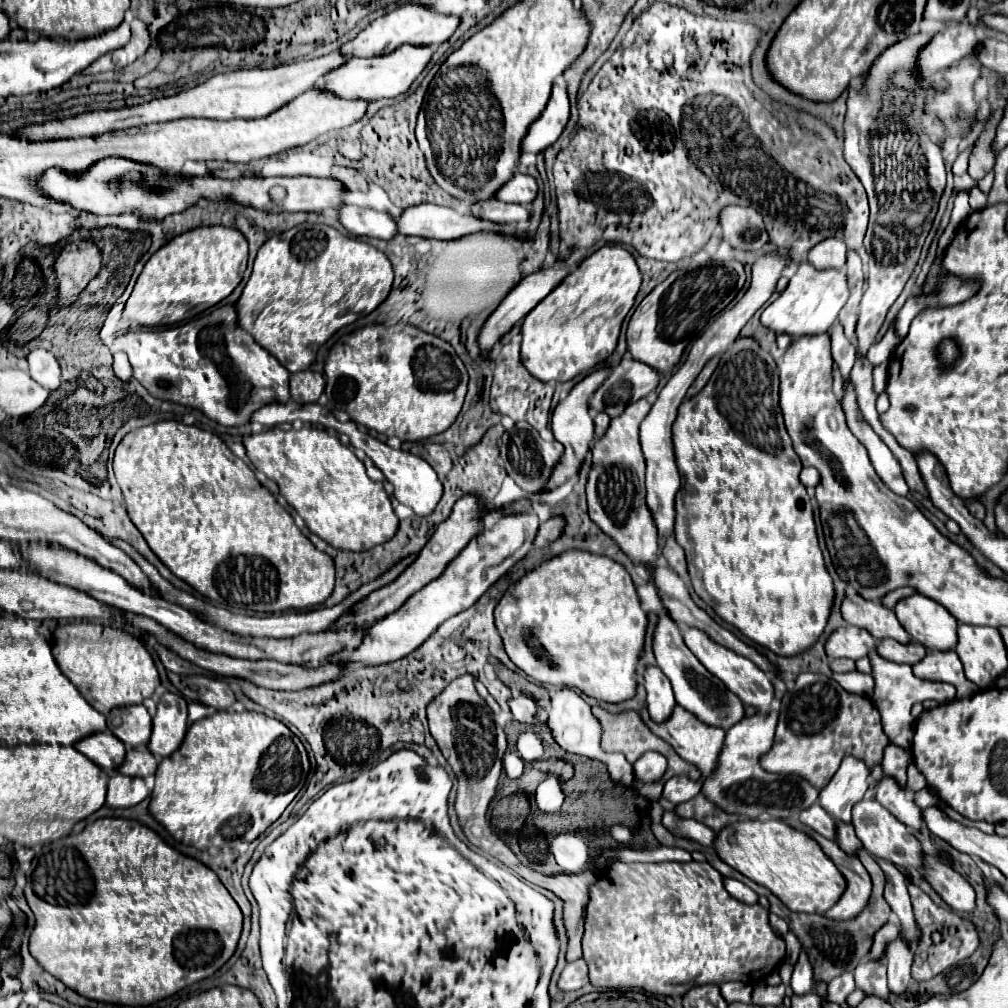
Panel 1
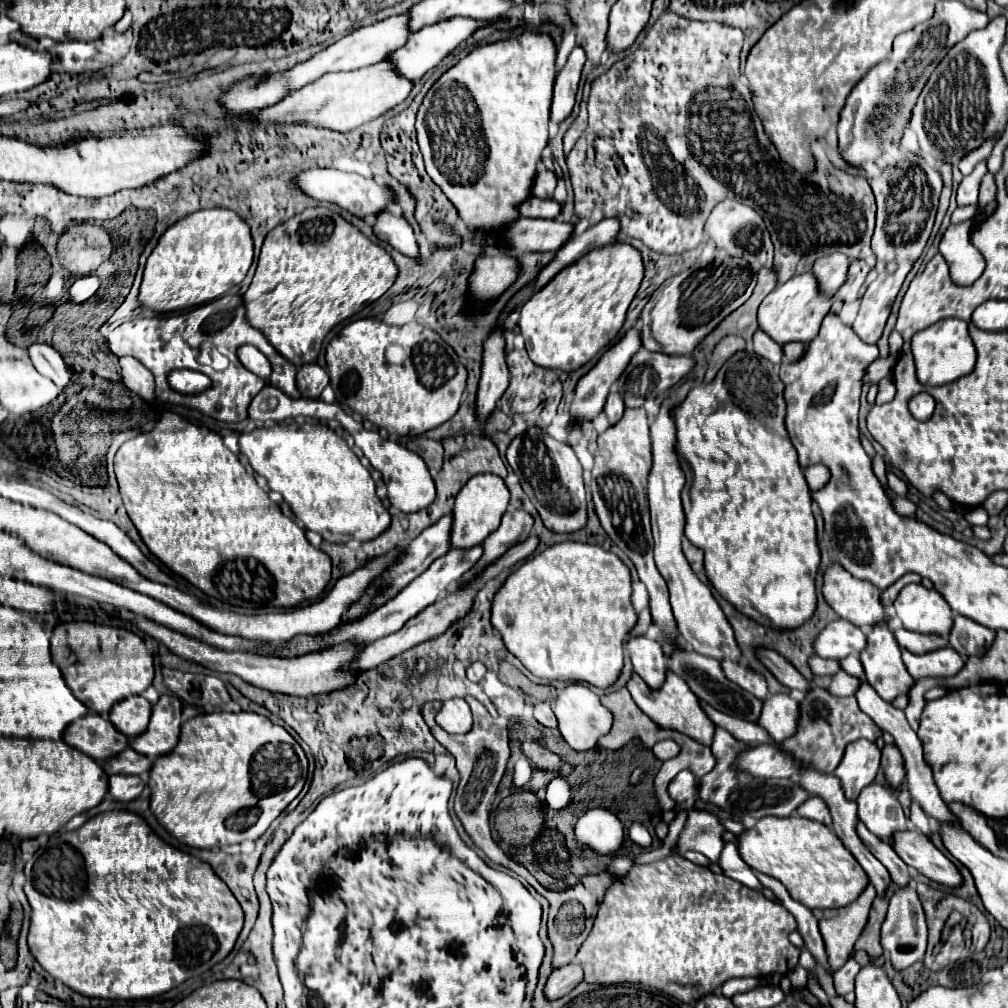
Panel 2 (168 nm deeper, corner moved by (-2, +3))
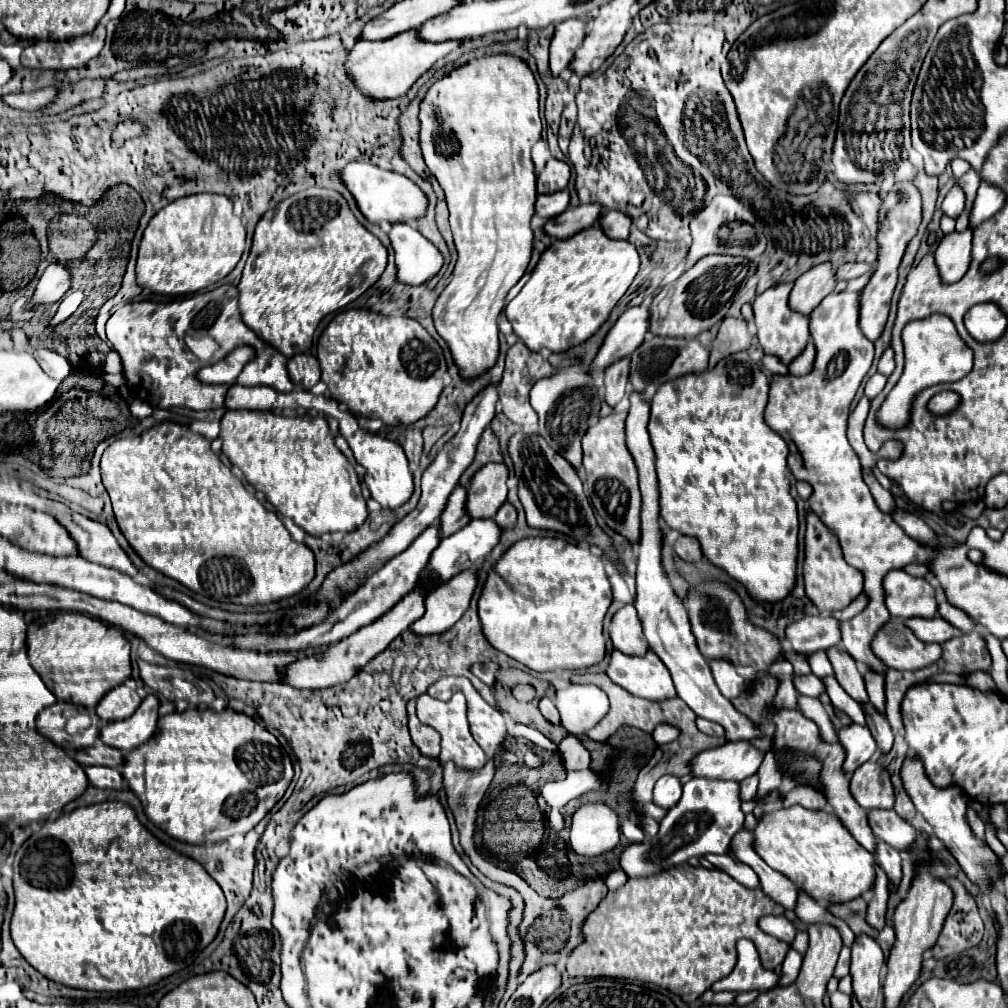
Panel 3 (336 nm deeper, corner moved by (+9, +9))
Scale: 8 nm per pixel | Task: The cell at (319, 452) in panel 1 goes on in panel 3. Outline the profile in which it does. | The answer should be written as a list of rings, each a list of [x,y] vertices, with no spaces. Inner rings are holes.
[[[228,411],[222,417],[222,453],[230,459],[232,465],[238,465],[248,483],[266,495],[266,499],[284,515],[290,517],[298,527],[302,527],[308,535],[324,535],[324,533],[348,533],[356,531],[360,523],[368,517],[366,499],[362,497],[362,489],[350,461],[340,453],[334,445],[334,435],[328,429],[324,417],[282,417],[274,413],[260,411]]]

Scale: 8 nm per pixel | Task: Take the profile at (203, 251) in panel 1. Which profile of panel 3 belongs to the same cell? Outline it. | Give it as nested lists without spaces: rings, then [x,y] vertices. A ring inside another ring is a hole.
[[[198,193],[180,197],[158,211],[140,241],[136,281],[160,295],[190,295],[224,279],[240,261],[246,229],[224,195]]]

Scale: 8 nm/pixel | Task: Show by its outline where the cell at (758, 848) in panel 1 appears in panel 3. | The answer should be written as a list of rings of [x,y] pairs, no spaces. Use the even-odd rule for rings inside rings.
[[[800,805],[768,811],[758,817],[752,845],[772,869],[786,875],[800,891],[822,905],[852,901],[872,887],[874,857],[862,851],[832,813],[810,811]]]

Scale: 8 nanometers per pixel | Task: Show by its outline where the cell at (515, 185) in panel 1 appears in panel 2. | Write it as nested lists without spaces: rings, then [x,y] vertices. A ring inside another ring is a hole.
[[[539,165],[537,179],[535,179],[535,185],[533,185],[533,195],[539,197],[539,199],[551,199],[553,191],[557,187],[557,181],[559,181],[559,177],[553,171]]]

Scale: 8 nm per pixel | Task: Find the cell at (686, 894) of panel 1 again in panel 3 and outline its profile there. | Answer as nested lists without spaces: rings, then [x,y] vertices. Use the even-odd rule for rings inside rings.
[[[680,863],[648,877],[630,877],[618,891],[608,891],[600,905],[586,917],[582,927],[584,941],[568,955],[566,973],[570,977],[648,981],[672,991],[684,1003],[694,1005],[714,981],[730,975],[734,969],[738,939],[750,939],[756,945],[764,969],[776,969],[784,961],[790,945],[760,931],[758,919],[762,915],[784,915],[784,907],[768,899],[760,887],[748,889],[718,869]]]

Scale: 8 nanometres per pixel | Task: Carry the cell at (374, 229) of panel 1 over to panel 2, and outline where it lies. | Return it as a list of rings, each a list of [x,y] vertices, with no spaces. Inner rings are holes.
[[[383,211],[377,215],[377,223],[373,231],[381,241],[389,241],[399,253],[411,259],[421,259],[421,251],[419,251],[413,227],[405,219],[397,219],[391,213]]]

